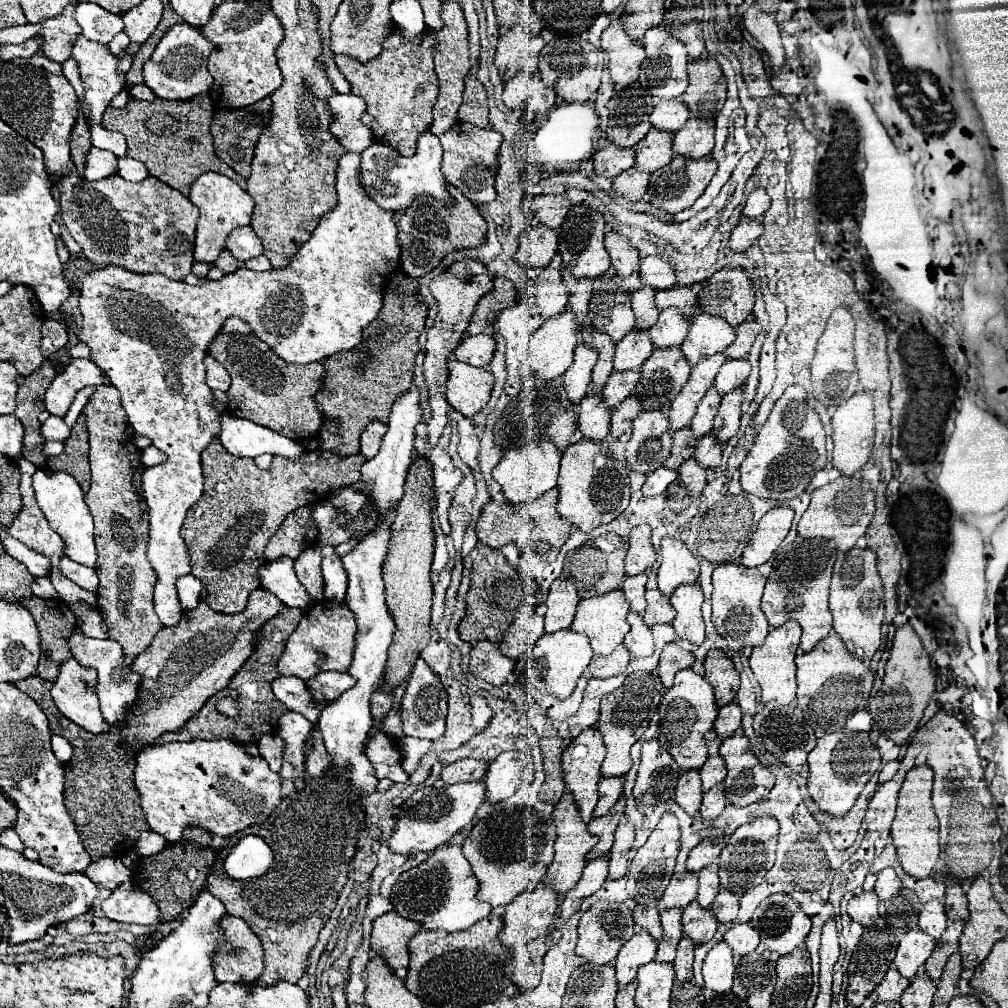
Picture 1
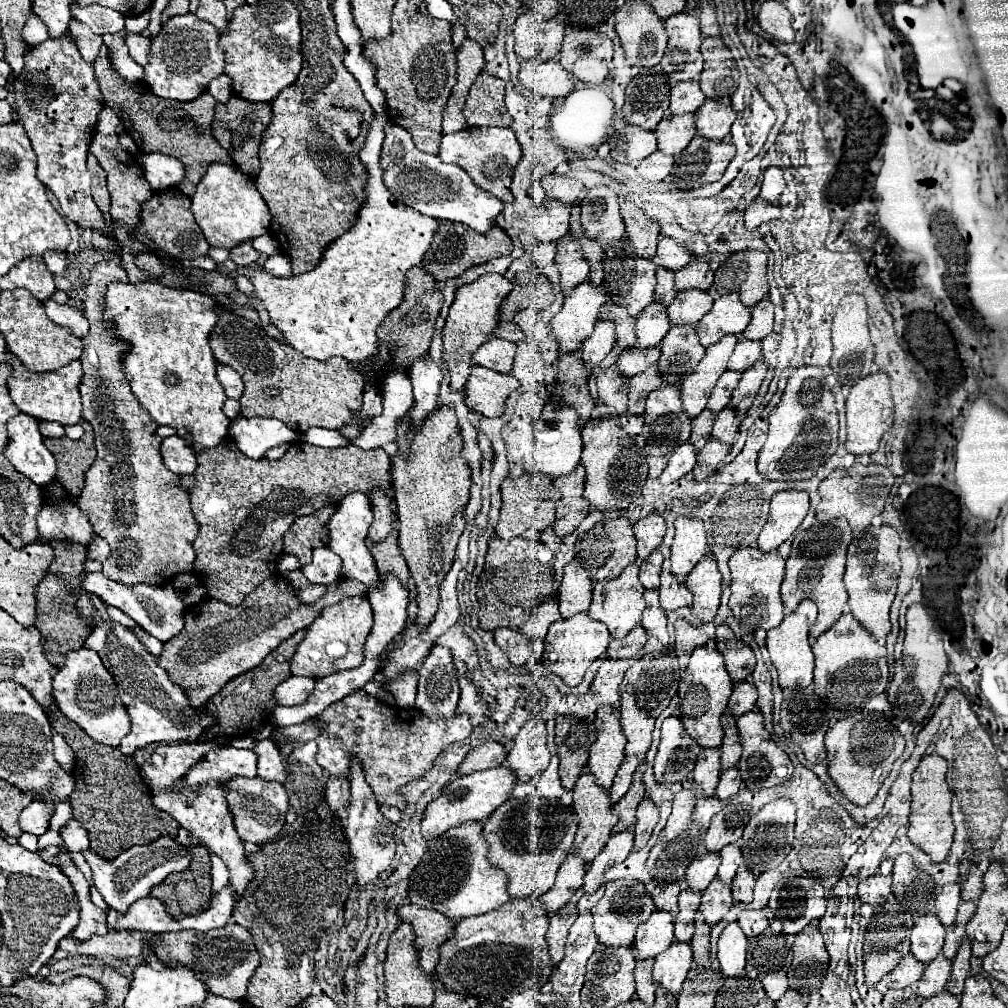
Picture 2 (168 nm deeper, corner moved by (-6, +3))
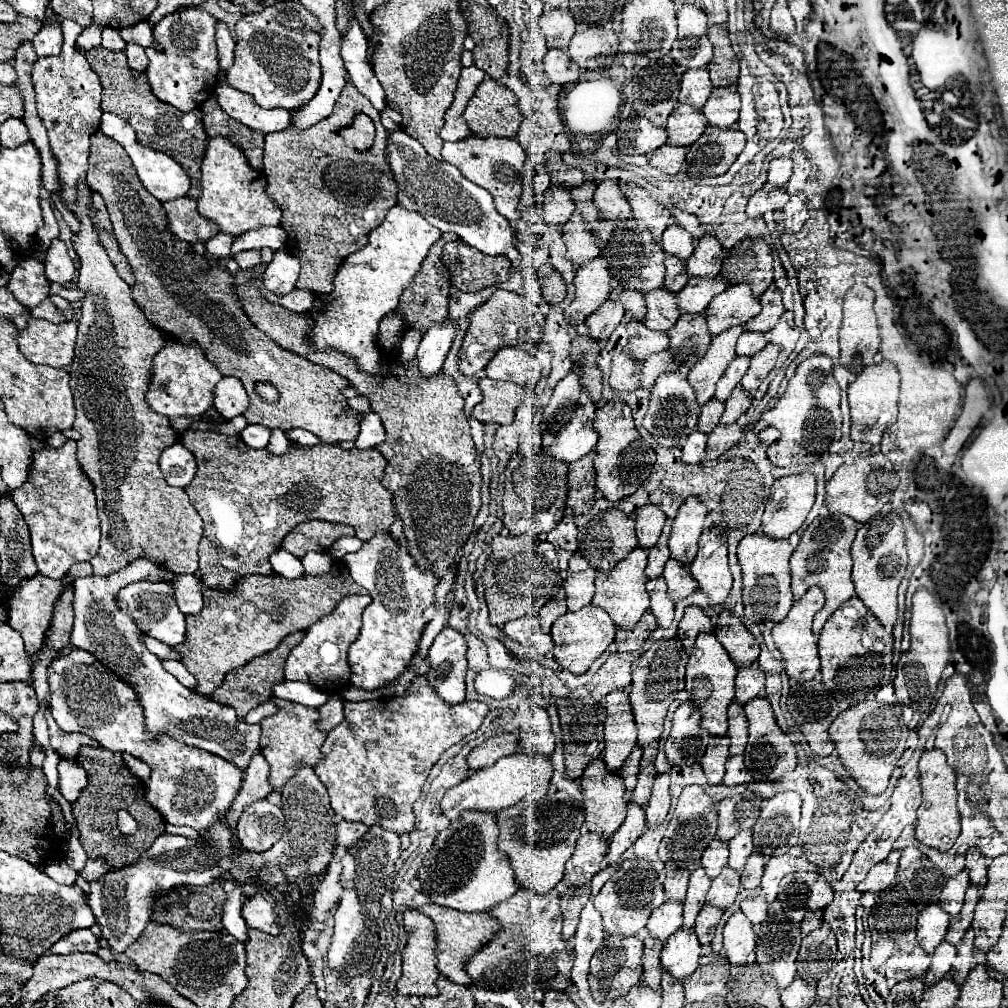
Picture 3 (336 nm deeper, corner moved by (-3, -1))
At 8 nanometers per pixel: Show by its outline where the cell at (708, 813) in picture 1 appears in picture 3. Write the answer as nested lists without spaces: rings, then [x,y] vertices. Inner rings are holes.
[[[734,756],[726,762],[726,774],[724,774],[724,784],[726,786],[738,786],[746,782],[746,766],[742,756]]]

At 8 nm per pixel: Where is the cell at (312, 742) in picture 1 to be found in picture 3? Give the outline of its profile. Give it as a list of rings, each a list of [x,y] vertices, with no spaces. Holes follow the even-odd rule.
[[[340,818],[340,822],[336,824],[336,842],[344,848],[350,848],[366,830],[368,826],[362,822],[348,822]]]

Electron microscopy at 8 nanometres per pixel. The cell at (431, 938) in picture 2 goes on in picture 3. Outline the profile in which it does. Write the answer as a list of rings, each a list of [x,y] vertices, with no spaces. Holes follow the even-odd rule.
[[[426,904],[420,906],[418,912],[430,916],[430,920],[434,920],[434,928],[436,928],[436,958],[438,958],[438,972],[442,976],[446,976],[452,982],[458,984],[470,984],[470,976],[464,970],[464,962],[468,956],[472,956],[482,944],[486,944],[490,940],[490,936],[494,936],[494,932],[498,930],[498,922],[490,918],[488,912],[476,912],[476,914],[466,914],[466,912],[458,912],[458,910],[450,910],[450,908],[442,908],[436,904]]]

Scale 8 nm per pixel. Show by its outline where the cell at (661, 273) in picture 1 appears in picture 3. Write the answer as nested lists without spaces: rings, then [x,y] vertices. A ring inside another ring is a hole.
[[[672,222],[664,230],[664,234],[660,238],[660,244],[662,244],[666,256],[678,256],[680,260],[688,260],[692,256],[694,248],[696,248],[696,240],[676,222]]]

